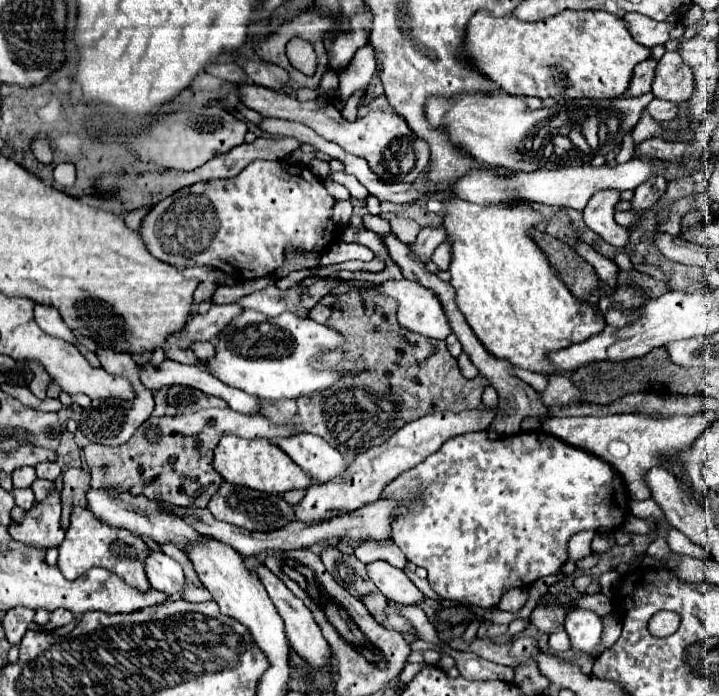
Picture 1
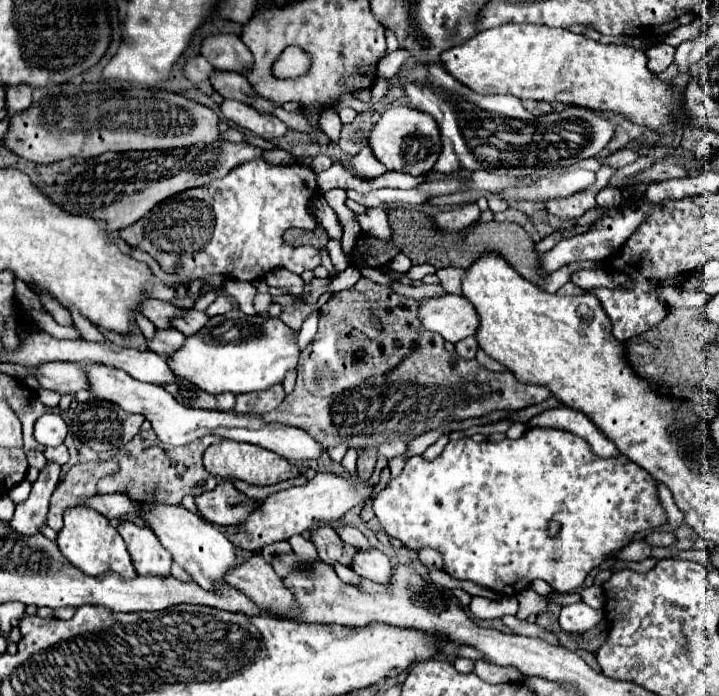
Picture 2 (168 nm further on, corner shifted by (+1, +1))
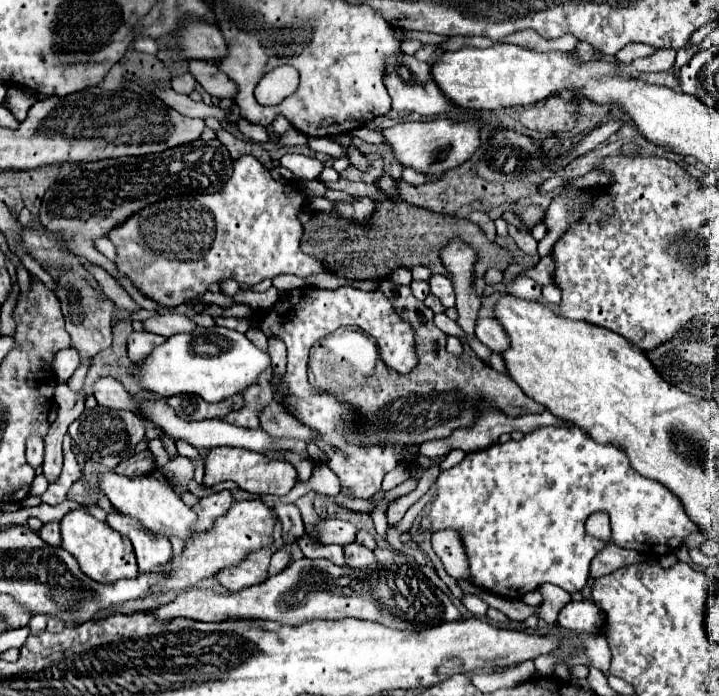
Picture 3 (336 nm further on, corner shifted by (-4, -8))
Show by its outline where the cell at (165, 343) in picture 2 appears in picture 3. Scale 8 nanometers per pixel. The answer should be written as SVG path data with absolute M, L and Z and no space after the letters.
M133 331L129 335L129 359L139 365L139 363L143 363L149 357L149 353L157 345L161 345L165 341L167 339L161 337L161 335L153 335L153 333L147 333L147 331L143 331L143 333L135 333Z

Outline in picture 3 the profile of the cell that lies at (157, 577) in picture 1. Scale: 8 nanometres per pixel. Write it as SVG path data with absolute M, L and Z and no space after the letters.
M117 513L109 515L107 523L133 543L141 573L153 573L171 561L171 543L165 537L151 537L135 519Z

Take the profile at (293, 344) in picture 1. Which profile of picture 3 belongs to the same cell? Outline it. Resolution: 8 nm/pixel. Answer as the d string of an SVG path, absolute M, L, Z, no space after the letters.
M197 327L195 333L179 333L155 347L151 357L137 367L135 375L143 389L161 397L195 393L207 403L219 403L247 391L267 367L271 367L269 353L253 345L243 333L225 327Z

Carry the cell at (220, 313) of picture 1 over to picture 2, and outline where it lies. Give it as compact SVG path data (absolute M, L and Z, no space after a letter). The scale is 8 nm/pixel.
M188 310L186 314L176 316L176 318L170 320L172 328L188 328L190 330L188 334L196 334L206 322L208 322L206 312L198 312L198 310Z

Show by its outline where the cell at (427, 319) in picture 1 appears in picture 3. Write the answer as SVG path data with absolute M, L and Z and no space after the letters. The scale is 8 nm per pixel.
M479 317L477 319L475 335L481 343L485 343L495 353L501 353L503 349L507 349L507 335L503 333L503 327L491 317L485 317L485 319Z

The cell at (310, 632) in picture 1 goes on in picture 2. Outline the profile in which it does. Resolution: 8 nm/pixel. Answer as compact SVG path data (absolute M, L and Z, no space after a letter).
M260 552L238 564L238 568L226 576L226 582L240 588L260 608L274 614L296 614L296 610L292 610L292 592L284 588L282 578L262 560Z

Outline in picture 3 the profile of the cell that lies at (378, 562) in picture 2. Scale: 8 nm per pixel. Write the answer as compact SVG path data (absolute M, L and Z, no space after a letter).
M351 543L351 545L343 547L343 551L345 551L345 561L351 569L365 569L369 565L375 565L375 555L367 547Z

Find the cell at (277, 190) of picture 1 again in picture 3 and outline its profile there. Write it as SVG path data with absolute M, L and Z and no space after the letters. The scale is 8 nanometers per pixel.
M243 155L235 161L233 165L233 175L231 179L227 181L227 185L213 193L213 195L185 195L185 197L169 197L169 201L159 201L155 205L149 205L147 209L141 209L139 213L135 213L135 217L131 217L131 221L127 221L127 225L121 225L119 229L113 229L107 237L115 243L117 247L117 267L123 275L127 275L139 289L141 293L145 293L147 297L163 303L165 307L177 307L185 301L191 301L203 293L209 291L209 287L213 283L223 283L227 279L233 279L233 281L239 281L239 283L245 283L247 287L253 287L257 283L261 283L263 279L273 279L277 275L297 275L301 279L305 277L311 277L311 275L317 275L317 273L327 273L327 267L319 261L319 259L313 259L309 255L305 255L301 249L299 249L299 243L301 243L301 237L303 237L303 225L297 217L297 213L303 209L305 205L305 191L303 187L299 185L299 181L291 181L291 183L281 183L281 181L275 181L271 177L271 171L261 163L257 161L255 157L251 155Z

